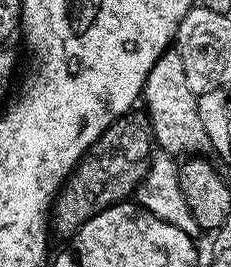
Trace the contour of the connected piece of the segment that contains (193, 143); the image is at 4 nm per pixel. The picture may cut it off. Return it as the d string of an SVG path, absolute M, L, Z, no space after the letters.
M171 48L164 52L154 70L144 83L142 102L146 115L152 124L155 145L173 158L190 158L203 155L211 149L211 142L206 128L202 124L199 97L188 86L184 60Z

